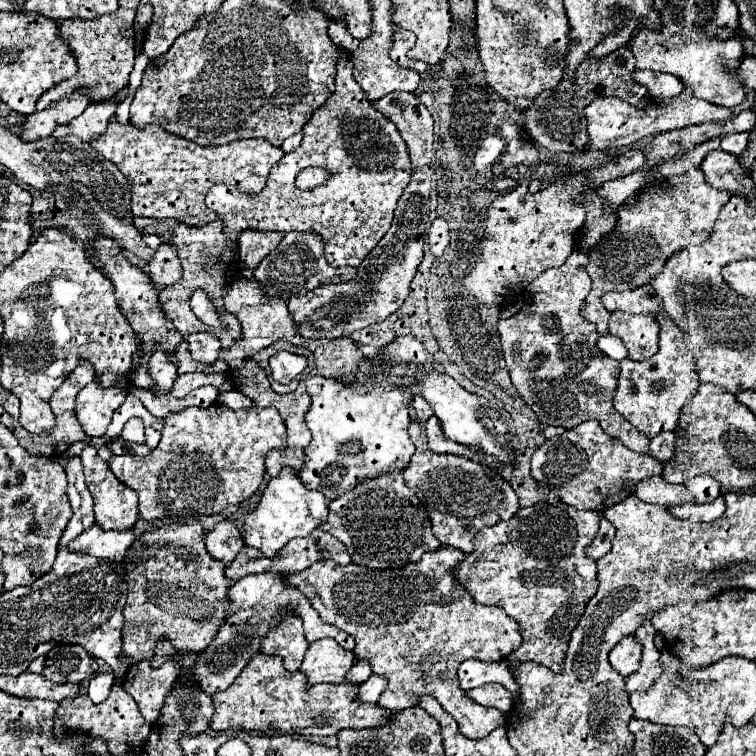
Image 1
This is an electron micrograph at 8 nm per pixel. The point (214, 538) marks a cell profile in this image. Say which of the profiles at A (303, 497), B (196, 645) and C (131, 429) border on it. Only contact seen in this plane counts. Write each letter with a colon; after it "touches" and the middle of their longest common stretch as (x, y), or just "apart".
A: touches (242, 534)
B: touches (210, 553)
C: apart

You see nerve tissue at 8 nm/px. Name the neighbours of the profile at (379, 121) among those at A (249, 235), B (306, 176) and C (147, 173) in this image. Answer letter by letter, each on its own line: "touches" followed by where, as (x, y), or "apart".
A: touches (260, 229)
B: touches (318, 185)
C: touches (237, 188)

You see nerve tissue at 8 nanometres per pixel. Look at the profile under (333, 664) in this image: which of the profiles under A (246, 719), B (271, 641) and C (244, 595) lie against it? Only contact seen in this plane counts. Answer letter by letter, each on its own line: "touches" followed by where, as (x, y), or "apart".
A: touches (319, 682)
B: touches (303, 656)
C: touches (333, 639)

